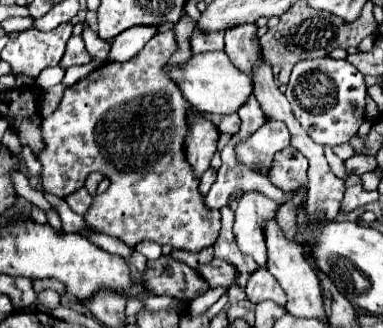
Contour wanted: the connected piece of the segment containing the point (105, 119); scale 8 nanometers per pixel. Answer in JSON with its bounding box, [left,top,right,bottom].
[36,31,220,251]

